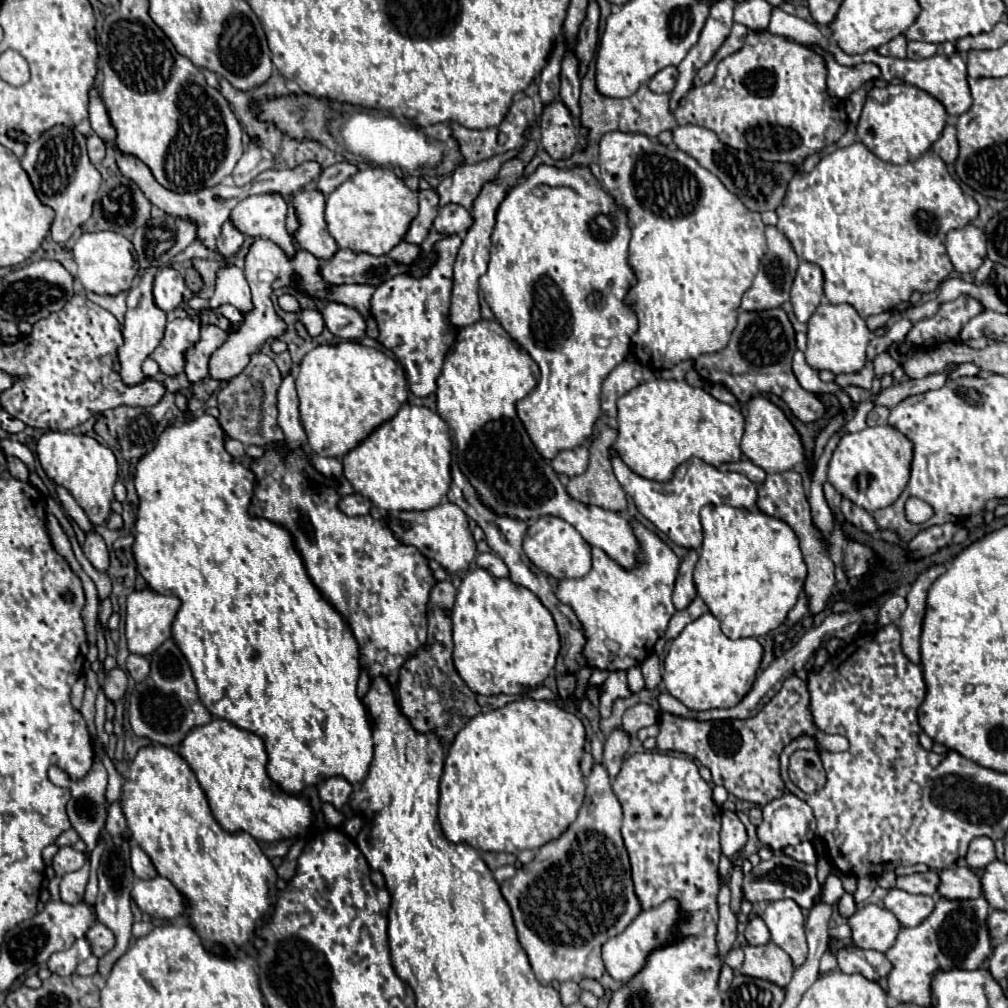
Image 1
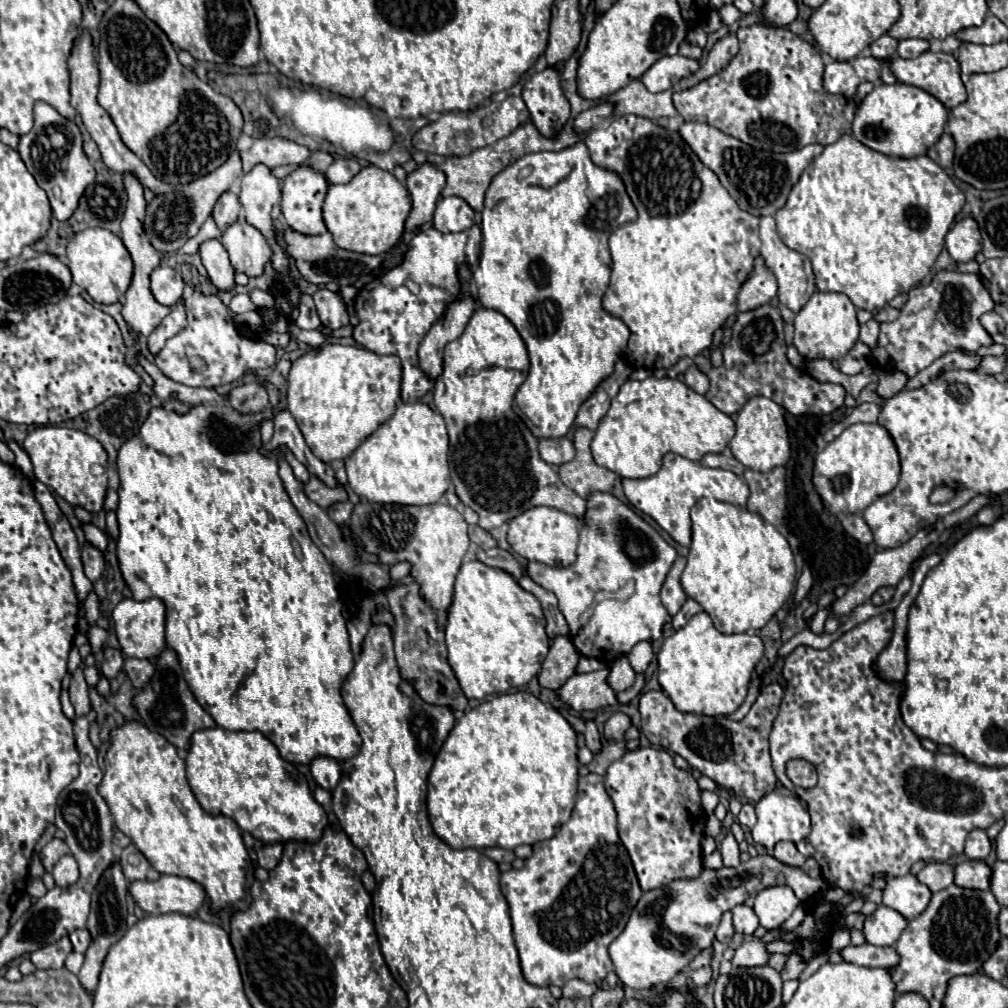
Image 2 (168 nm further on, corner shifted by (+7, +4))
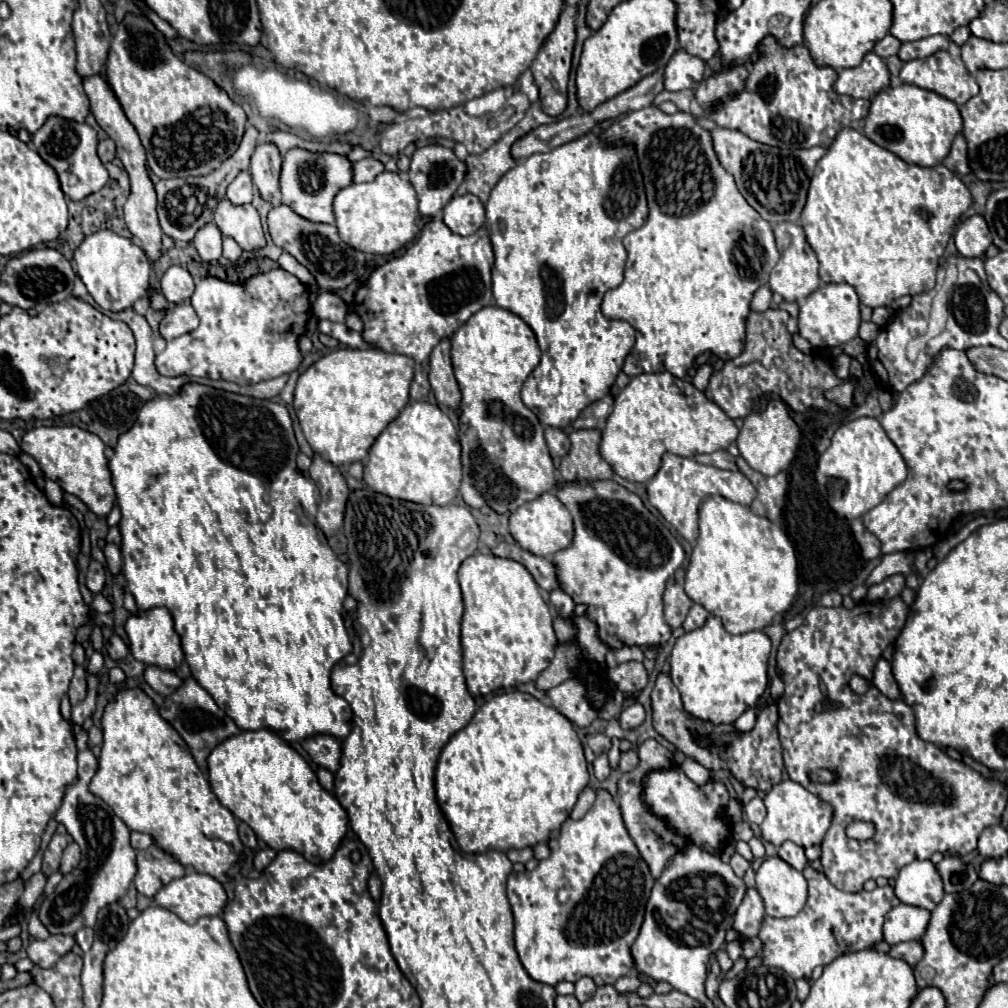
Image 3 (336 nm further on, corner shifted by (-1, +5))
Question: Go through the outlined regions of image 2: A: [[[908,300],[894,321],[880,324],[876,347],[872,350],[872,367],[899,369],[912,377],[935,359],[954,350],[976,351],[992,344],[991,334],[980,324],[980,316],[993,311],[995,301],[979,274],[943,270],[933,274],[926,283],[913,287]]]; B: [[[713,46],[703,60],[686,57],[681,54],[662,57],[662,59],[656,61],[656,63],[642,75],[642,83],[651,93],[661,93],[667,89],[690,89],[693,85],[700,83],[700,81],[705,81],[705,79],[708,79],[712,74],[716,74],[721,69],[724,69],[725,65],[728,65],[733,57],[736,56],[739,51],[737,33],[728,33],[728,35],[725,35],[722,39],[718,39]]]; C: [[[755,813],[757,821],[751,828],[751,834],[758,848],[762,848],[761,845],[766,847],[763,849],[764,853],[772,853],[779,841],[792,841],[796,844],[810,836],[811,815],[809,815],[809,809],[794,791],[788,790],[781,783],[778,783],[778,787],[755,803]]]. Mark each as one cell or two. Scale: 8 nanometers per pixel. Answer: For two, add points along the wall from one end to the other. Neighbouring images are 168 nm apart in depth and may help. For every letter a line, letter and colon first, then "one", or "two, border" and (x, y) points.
A: one
B: two, border (702, 60), (693, 72), (678, 83), (678, 88)
C: one

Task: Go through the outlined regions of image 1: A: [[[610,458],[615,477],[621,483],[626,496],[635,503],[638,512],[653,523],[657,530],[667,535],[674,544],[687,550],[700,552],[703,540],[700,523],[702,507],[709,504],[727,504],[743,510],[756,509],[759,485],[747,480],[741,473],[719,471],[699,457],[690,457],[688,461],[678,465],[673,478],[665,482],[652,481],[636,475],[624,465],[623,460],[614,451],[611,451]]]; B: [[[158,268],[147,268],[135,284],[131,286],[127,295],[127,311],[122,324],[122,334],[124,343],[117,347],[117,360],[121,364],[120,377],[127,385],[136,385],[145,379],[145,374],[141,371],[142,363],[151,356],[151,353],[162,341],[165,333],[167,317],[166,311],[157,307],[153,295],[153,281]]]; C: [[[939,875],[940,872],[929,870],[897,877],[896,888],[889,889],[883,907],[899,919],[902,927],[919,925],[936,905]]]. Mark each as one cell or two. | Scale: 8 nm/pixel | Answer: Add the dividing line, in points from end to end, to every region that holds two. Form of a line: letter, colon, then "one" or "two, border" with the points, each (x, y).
A: one
B: one
C: two, border (896, 888), (902, 888), (911, 893), (929, 894), (936, 897)

